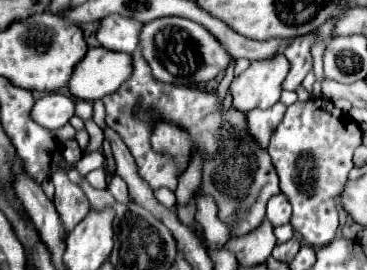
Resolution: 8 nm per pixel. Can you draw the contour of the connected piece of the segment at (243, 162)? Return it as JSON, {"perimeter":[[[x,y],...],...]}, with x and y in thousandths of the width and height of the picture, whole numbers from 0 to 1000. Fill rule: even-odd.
{"perimeter":[[[379,178],[362,193],[368,259],[319,341],[281,363],[292,437],[286,452],[335,511],[351,563],[368,585],[379,652],[406,681],[411,704],[439,689],[477,704],[488,667],[488,615],[466,570],[439,570],[411,548],[411,496],[433,452],[460,452],[504,481],[520,511],[520,563],[542,570],[553,607],[569,585],[564,667],[542,681],[542,704],[575,733],[597,770],[597,807],[624,830],[629,874],[657,881],[711,837],[722,807],[722,763],[738,726],[760,711],[760,659],[738,607],[733,563],[684,511],[673,474],[668,415],[646,400],[608,400],[608,378],[586,333],[542,333],[520,319],[488,319],[428,304],[411,281],[401,230],[384,215]]]}

